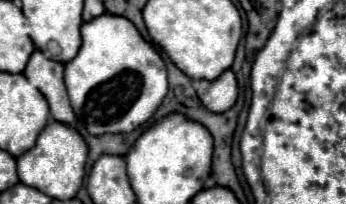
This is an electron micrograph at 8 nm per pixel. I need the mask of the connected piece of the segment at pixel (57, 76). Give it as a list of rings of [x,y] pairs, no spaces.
[[[34,51],[24,69],[24,75],[46,97],[54,121],[64,123],[64,125],[72,125],[76,121],[72,105],[68,101],[68,93],[64,89],[64,65],[62,63],[56,63],[44,57],[44,53],[40,51]]]

